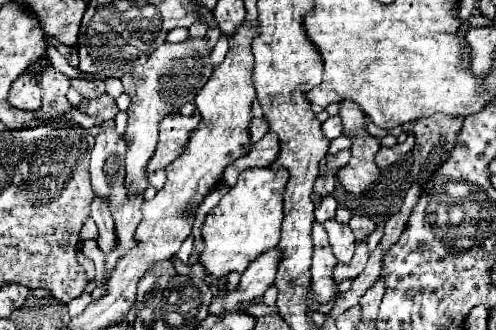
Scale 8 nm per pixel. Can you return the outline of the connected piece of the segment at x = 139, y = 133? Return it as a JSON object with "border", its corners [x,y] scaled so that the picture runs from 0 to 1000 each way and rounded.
{"border":[[[373,121],[361,133],[341,133],[333,127],[325,139],[329,152],[313,152],[313,164],[300,170],[300,182],[272,206],[264,224],[248,230],[244,248],[252,261],[252,279],[264,291],[264,321],[256,327],[260,345],[260,382],[252,400],[256,418],[256,473],[252,473],[252,558],[256,558],[256,612],[252,624],[228,648],[232,667],[232,697],[236,697],[236,758],[224,764],[216,776],[216,836],[224,824],[224,806],[232,806],[232,794],[256,770],[256,758],[264,758],[264,745],[272,745],[268,709],[272,709],[272,685],[284,667],[284,618],[288,618],[288,582],[300,564],[296,552],[296,527],[292,509],[304,467],[313,461],[317,442],[317,406],[321,406],[321,364],[333,358],[337,345],[345,345],[353,327],[361,333],[373,309],[385,309],[393,291],[393,273],[401,273],[417,236],[425,236],[429,206],[421,188],[421,145],[413,139],[409,121]]]}

